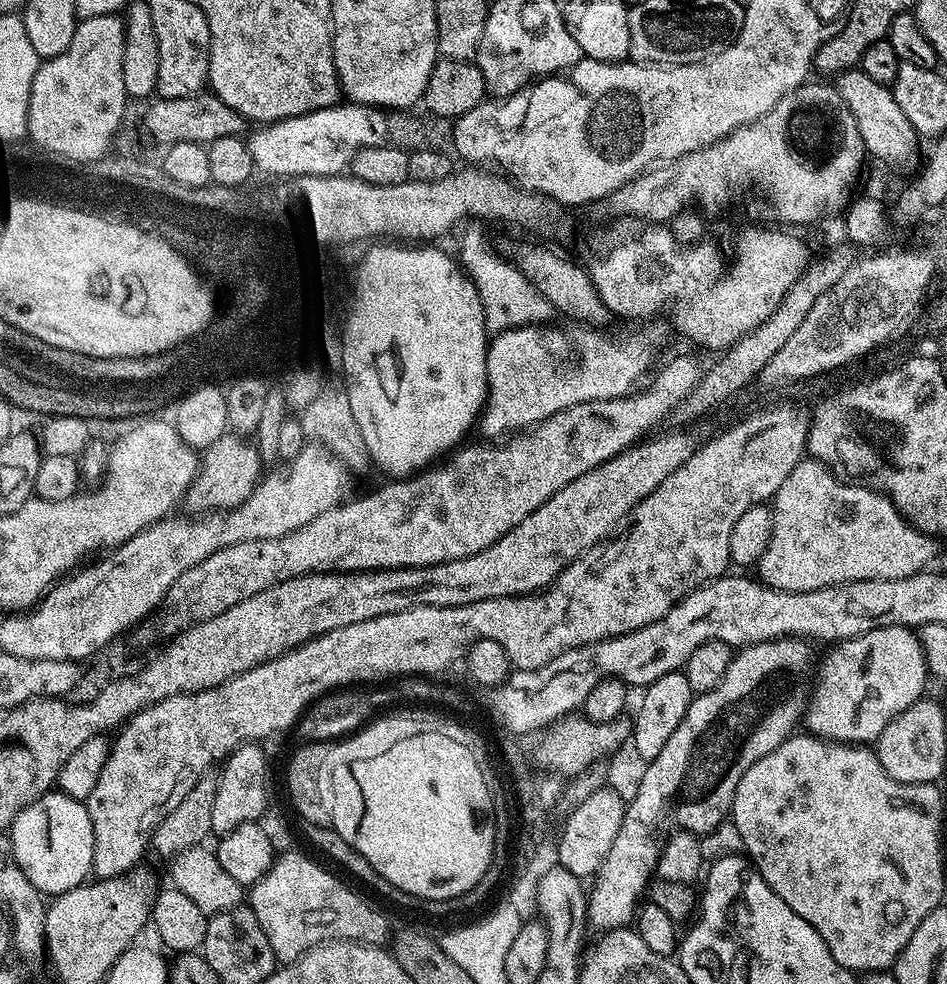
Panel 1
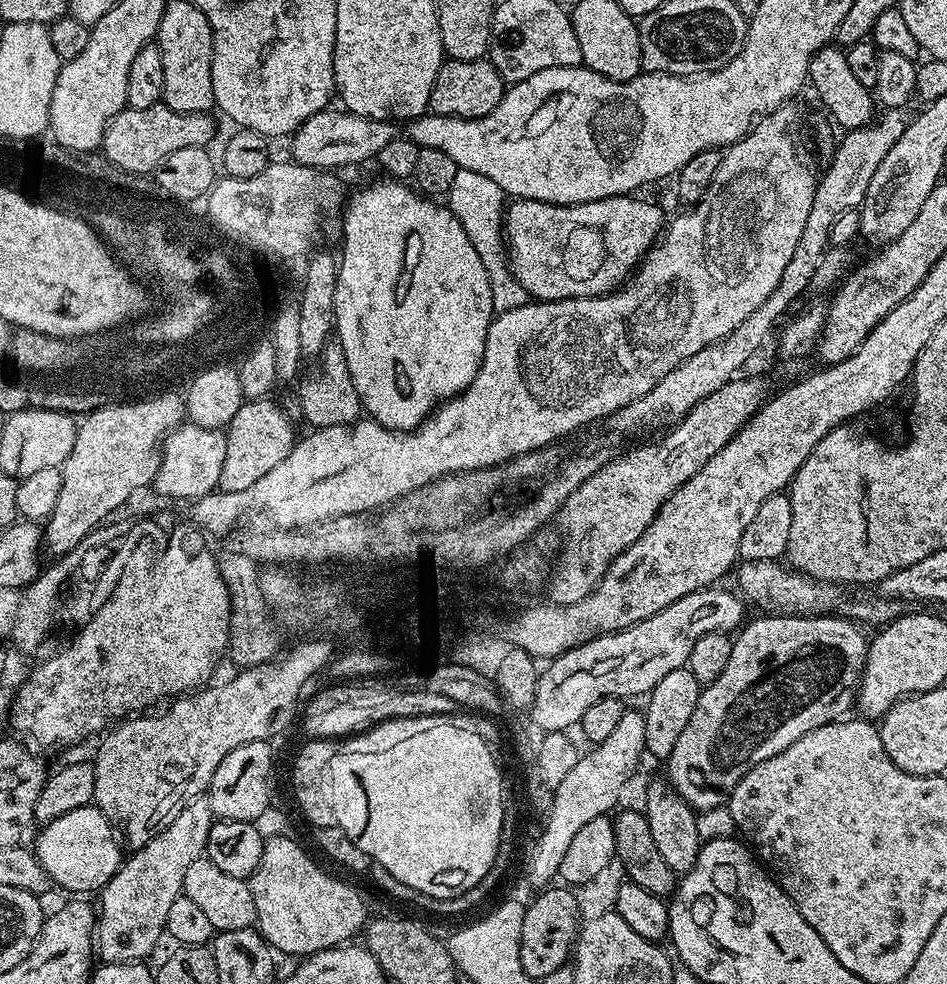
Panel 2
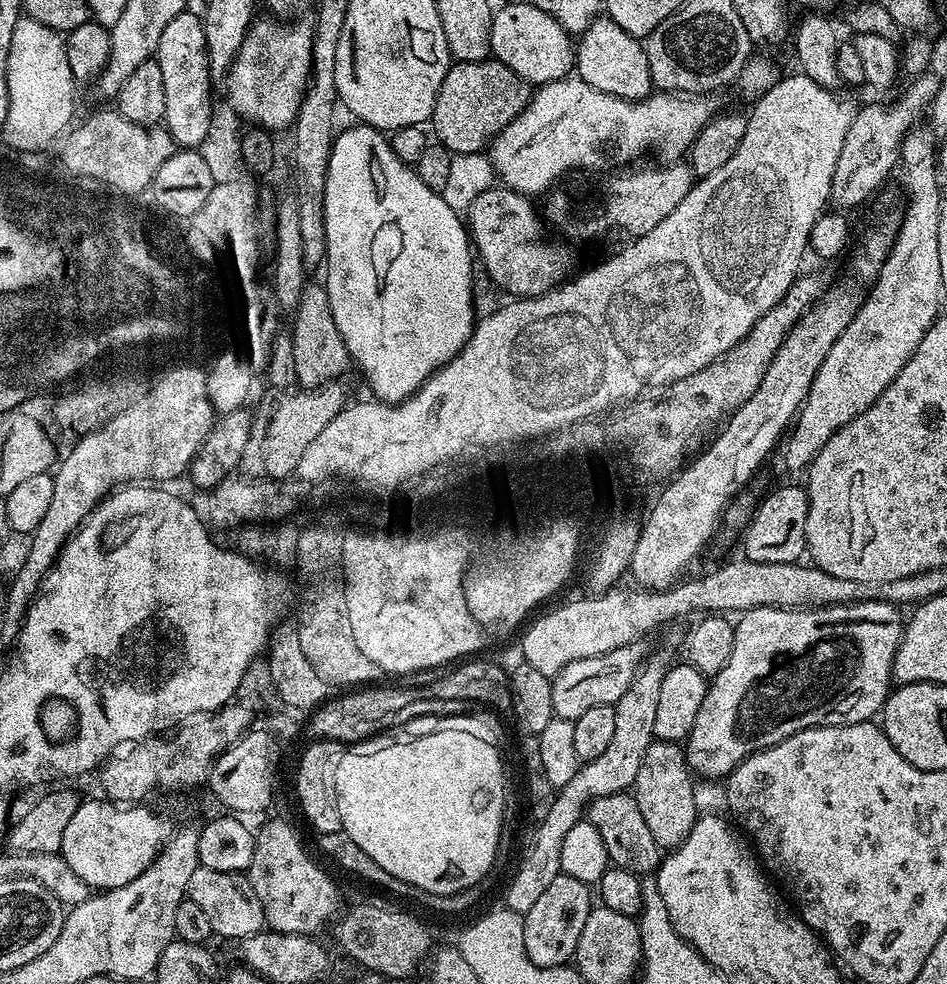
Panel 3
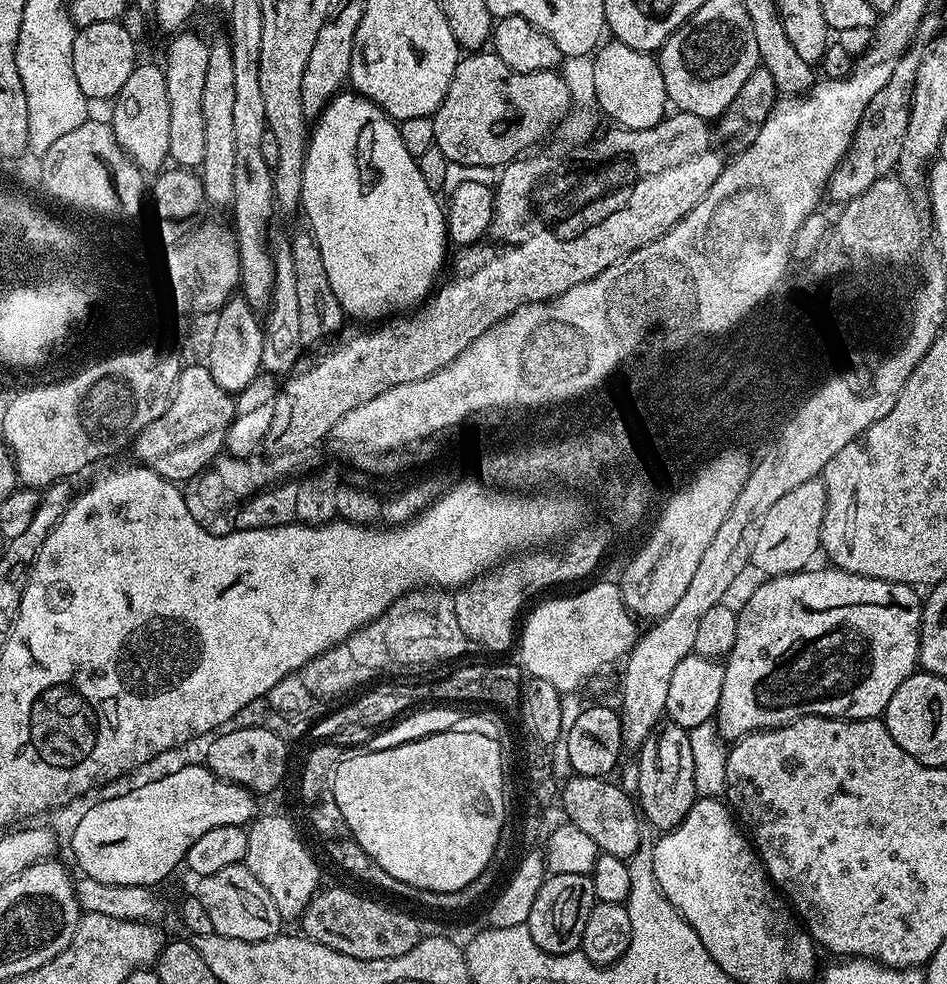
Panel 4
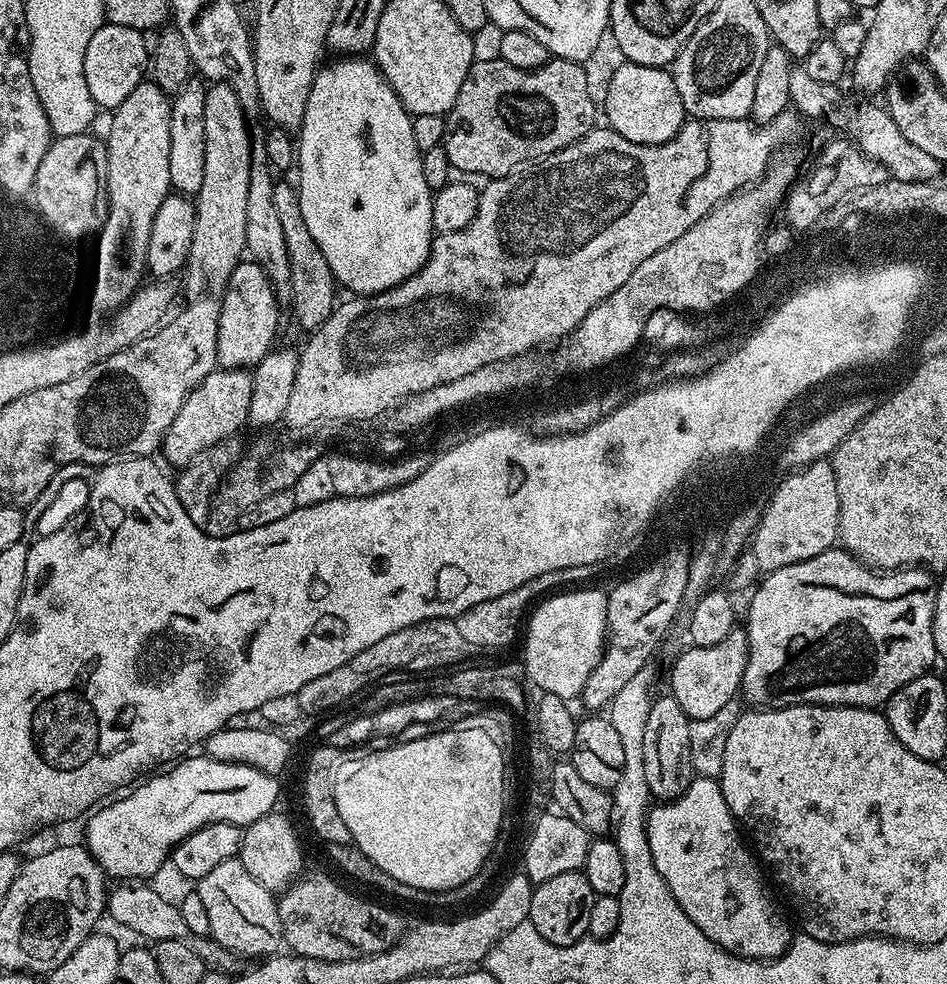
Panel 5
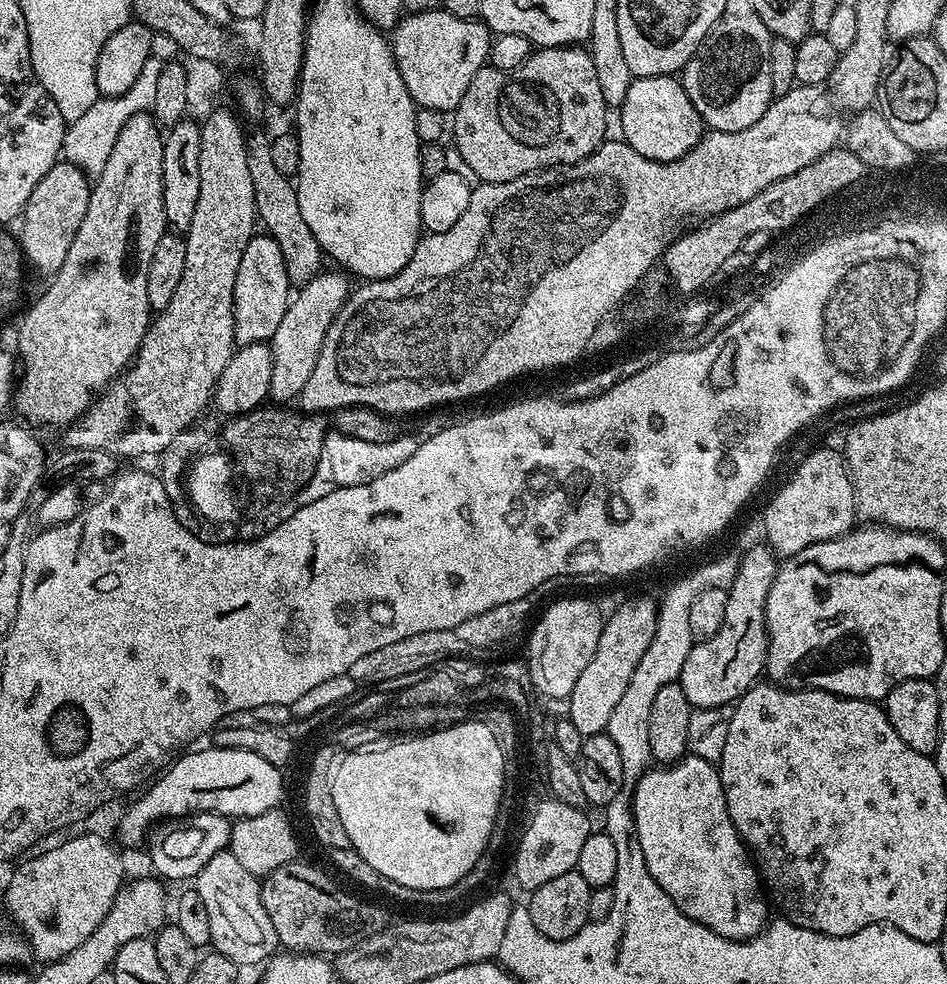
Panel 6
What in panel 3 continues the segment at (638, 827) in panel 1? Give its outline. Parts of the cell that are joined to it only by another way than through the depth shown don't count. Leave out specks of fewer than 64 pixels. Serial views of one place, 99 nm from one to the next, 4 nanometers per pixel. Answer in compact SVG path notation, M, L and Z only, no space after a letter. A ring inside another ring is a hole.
M882 600L858 601L853 604L838 604L820 608L766 607L745 611L734 624L736 633L734 634L734 651L730 653L730 662L726 662L726 666L722 666L722 670L718 670L718 674L711 677L706 690L706 698L702 700L702 707L698 710L698 718L694 718L694 726L683 745L689 769L704 780L719 781L721 778L728 777L748 756L766 750L807 728L869 723L875 717L872 715L875 712L877 715L883 709L894 684L892 663L896 661L896 651L900 645L900 639L904 637L906 623L905 617L903 615L900 617L900 612L901 609L897 605Z

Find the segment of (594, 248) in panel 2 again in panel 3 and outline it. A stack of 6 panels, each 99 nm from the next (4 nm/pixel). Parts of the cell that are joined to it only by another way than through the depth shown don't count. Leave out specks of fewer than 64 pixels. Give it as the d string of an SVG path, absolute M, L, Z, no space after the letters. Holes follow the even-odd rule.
M493 186L488 188L478 198L474 198L474 202L471 207L468 208L466 213L466 227L470 233L471 243L474 245L475 255L478 257L479 263L480 260L484 263L484 268L488 271L488 276L497 284L500 288L505 288L509 293L507 294L512 298L523 298L525 296L541 296L544 292L551 292L553 288L560 287L561 284L565 283L569 279L570 273L568 271L572 268L572 252L567 248L569 245L564 244L555 244L552 240L544 240L544 228L546 229L545 221L542 219L541 213L538 211L537 205L536 208L529 197L524 196L520 192L515 192L513 188L505 188L503 186Z

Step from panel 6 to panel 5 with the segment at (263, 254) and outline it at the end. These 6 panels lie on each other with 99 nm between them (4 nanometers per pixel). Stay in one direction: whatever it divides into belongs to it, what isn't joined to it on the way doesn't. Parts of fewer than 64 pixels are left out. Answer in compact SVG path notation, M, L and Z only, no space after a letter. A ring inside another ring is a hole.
M251 258L241 259L234 266L226 282L224 296L220 300L218 314L218 340L216 363L220 368L251 369L267 352L272 351L276 341L276 326L280 320L281 305L275 296L271 280Z

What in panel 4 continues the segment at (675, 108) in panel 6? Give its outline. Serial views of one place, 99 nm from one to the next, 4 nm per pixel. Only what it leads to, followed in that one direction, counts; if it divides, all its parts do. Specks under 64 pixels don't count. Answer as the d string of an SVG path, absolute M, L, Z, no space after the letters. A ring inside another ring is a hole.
M618 39L611 43L605 43L594 56L594 94L598 108L612 119L613 125L629 130L652 128L670 108L657 57L634 50Z

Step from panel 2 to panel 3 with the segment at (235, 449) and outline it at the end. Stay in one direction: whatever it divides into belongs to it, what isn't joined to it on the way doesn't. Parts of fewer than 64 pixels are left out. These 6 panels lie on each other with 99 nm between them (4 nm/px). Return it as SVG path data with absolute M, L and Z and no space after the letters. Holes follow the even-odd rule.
M333 382L311 390L266 391L260 400L260 405L254 408L250 438L240 459L240 468L249 477L258 480L282 480L291 477L302 462L302 454L306 454L310 442L314 442L314 438L318 438L318 434L322 434L322 430L326 430L326 426L330 426L332 419L346 406L342 385L343 383Z

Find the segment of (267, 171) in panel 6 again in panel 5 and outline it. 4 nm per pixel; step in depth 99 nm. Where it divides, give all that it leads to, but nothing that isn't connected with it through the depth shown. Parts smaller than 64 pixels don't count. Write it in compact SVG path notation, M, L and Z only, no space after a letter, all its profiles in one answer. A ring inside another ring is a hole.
M276 182L273 186L273 202L275 213L278 214L279 224L282 226L283 237L286 238L286 249L290 260L290 290L292 291L292 301L290 309L296 320L302 327L307 330L314 330L318 326L322 326L322 322L326 322L326 318L330 318L333 308L338 303L338 285L336 279L332 277L330 265L326 263L326 257L322 255L322 250L318 246L318 242L314 242L314 237L310 235L310 230L306 227L306 218L302 218L302 206L300 205L300 193L295 187L292 188L288 184Z

